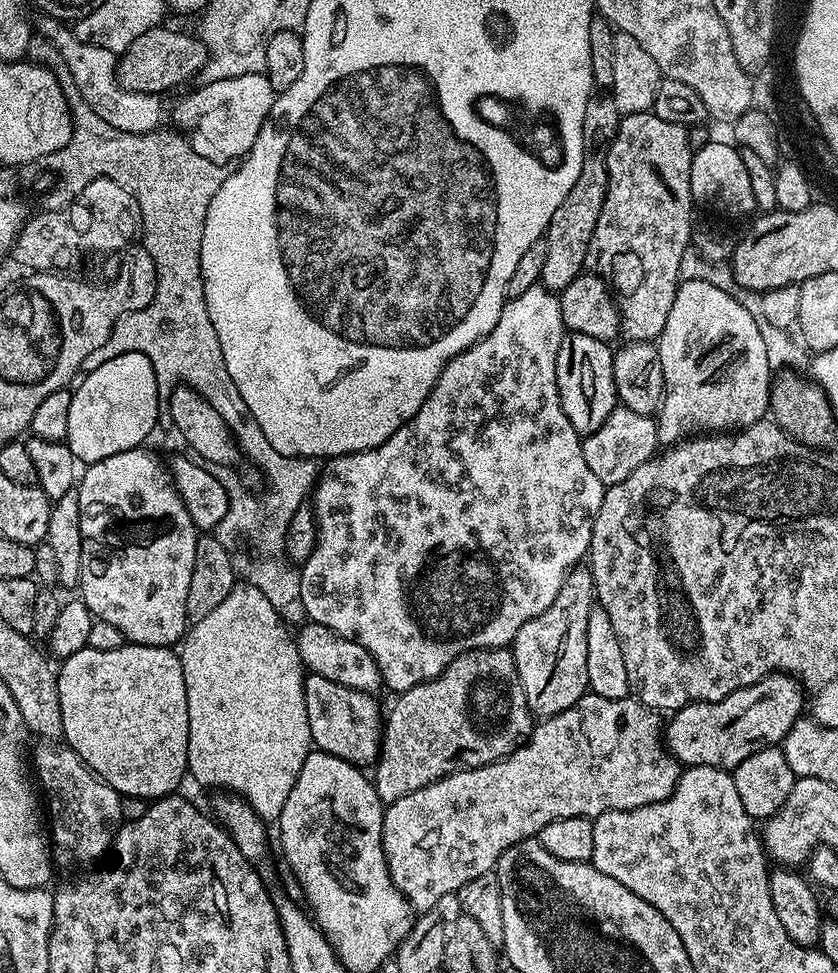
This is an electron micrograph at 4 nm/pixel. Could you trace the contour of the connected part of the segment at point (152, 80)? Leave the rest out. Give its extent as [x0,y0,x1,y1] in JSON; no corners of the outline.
[118,27,208,94]

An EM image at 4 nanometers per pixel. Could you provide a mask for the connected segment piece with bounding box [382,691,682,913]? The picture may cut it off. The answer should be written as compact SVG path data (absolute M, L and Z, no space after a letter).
M589 691L578 702L574 702L574 706L541 719L533 727L532 735L529 736L528 741L508 756L495 760L493 764L483 764L481 768L461 768L458 772L451 772L449 776L443 776L441 780L436 780L430 786L422 786L422 790L414 790L410 794L406 794L406 798L398 798L398 802L387 805L384 810L384 825L382 826L384 857L388 863L390 878L396 889L408 901L409 908L417 913L422 913L430 910L430 906L434 906L434 902L438 902L438 898L451 892L459 893L461 886L466 882L474 882L474 878L482 878L482 874L493 871L496 863L502 858L502 854L506 850L510 850L510 846L523 840L533 839L540 833L542 826L546 826L558 818L574 818L575 816L595 818L601 816L603 812L625 812L642 806L650 806L654 802L668 800L680 780L682 765L666 747L666 736L662 731L660 716L659 711L647 708L635 698L615 700L614 698L602 698Z

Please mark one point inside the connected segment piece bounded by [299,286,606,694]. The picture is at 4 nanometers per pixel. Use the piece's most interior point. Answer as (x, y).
(462, 526)

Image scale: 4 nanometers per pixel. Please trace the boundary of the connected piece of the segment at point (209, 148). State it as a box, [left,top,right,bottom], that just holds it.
[172,72,277,165]

